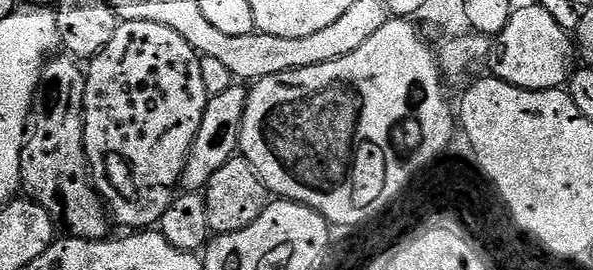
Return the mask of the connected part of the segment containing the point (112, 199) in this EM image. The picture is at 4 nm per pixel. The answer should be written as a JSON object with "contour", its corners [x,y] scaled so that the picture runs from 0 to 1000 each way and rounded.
{"contour":[[[214,74],[199,85],[194,141],[187,141],[187,156],[180,156],[180,170],[165,207],[148,226],[143,270],[143,567],[150,589],[150,630],[159,696],[177,744],[177,767],[185,804],[196,826],[199,815],[207,841],[218,844],[211,852],[256,848],[260,837],[270,833],[275,793],[282,793],[282,778],[300,722],[305,648],[312,626],[322,541],[336,496],[336,467],[342,452],[342,422],[352,359],[349,319],[342,319],[339,207],[315,156],[315,141],[307,141],[304,126],[295,126],[295,111],[288,111],[288,96],[275,96],[268,81]]]}

